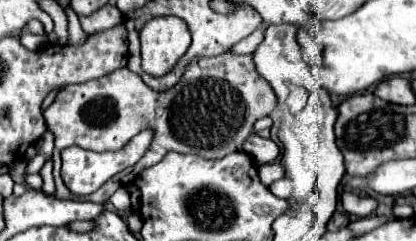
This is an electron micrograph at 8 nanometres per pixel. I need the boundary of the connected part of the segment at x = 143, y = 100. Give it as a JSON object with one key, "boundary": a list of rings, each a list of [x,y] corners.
{"boundary":[[[231,52],[221,54],[221,56],[197,56],[197,58],[193,58],[185,66],[181,80],[173,88],[163,90],[163,92],[151,90],[141,80],[141,76],[131,72],[127,66],[111,72],[109,76],[97,78],[97,80],[91,80],[91,82],[85,82],[85,84],[71,84],[57,94],[55,102],[43,114],[49,132],[53,132],[53,136],[55,136],[55,150],[53,150],[53,176],[55,176],[55,184],[57,184],[55,196],[59,196],[59,198],[71,198],[73,196],[71,190],[61,180],[61,150],[63,148],[79,146],[79,148],[91,150],[91,152],[115,152],[115,150],[121,150],[139,132],[153,130],[153,144],[149,146],[145,156],[135,166],[125,168],[123,172],[119,172],[117,176],[107,180],[97,192],[93,192],[89,196],[89,202],[107,202],[117,188],[133,184],[145,168],[157,164],[171,150],[177,150],[181,154],[197,154],[205,160],[223,158],[231,152],[241,150],[243,142],[247,140],[247,136],[253,130],[253,124],[259,118],[269,116],[275,106],[277,106],[277,98],[273,96],[273,90],[269,88],[269,84],[265,84],[261,80],[261,76],[257,76],[257,70],[253,68],[253,64],[245,64],[245,54],[233,56]]]}

